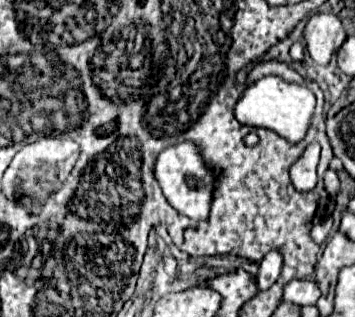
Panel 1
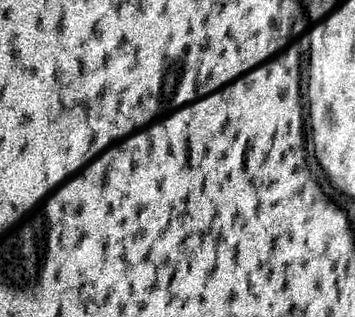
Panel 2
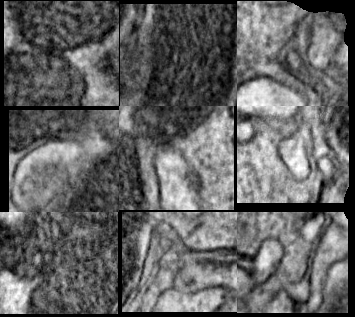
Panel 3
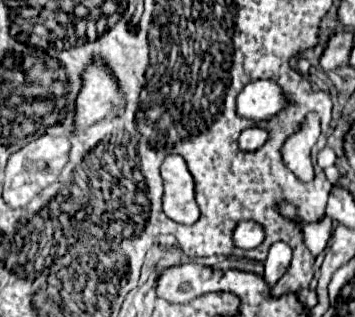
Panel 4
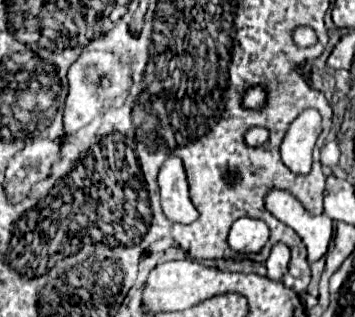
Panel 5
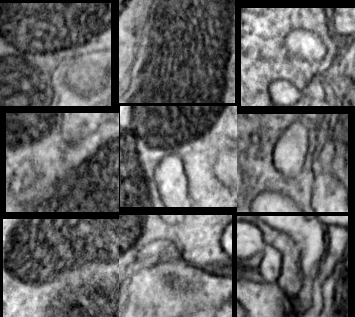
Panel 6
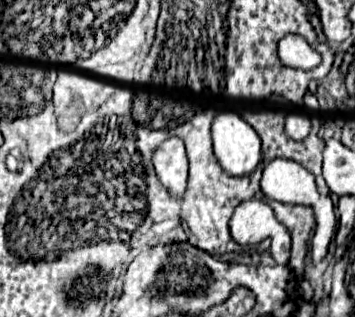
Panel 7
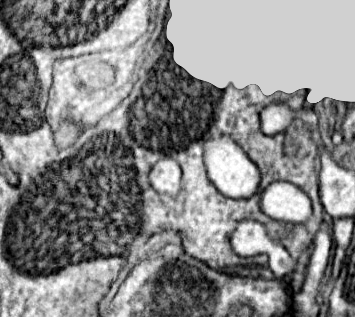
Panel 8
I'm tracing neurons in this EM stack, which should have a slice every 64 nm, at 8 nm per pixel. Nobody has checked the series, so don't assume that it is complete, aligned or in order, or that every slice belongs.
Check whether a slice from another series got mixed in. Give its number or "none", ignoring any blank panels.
2

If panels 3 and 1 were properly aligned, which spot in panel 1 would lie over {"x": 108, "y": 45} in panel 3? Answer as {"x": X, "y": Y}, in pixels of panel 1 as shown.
{"x": 104, "y": 45}

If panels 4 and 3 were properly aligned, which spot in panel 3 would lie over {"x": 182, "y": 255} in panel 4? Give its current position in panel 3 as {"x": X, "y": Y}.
{"x": 185, "y": 249}

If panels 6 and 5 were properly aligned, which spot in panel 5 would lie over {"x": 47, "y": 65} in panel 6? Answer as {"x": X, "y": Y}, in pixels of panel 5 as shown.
{"x": 55, "y": 63}

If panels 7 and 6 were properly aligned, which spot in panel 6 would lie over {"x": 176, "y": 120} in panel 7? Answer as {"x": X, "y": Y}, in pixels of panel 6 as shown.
{"x": 174, "y": 140}

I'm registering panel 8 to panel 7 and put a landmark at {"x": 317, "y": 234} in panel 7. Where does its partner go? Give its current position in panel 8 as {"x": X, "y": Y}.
{"x": 314, "y": 253}

